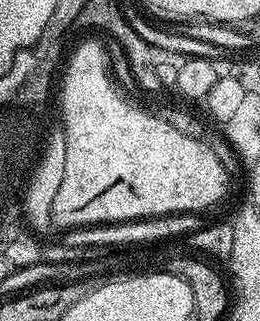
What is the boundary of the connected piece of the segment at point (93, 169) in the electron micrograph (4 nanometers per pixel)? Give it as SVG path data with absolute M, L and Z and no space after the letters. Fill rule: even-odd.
M82 43L74 51L70 64L66 67L66 76L62 79L62 115L60 122L67 139L67 152L65 154L64 179L60 189L56 192L56 199L52 203L51 217L53 223L86 223L86 219L118 219L118 215L142 215L142 211L168 211L169 207L188 209L190 207L213 208L213 203L218 203L226 195L226 182L228 176L219 158L202 139L186 137L184 133L168 125L161 114L145 111L134 103L129 103L127 96L116 86L107 64L105 46L99 43Z

